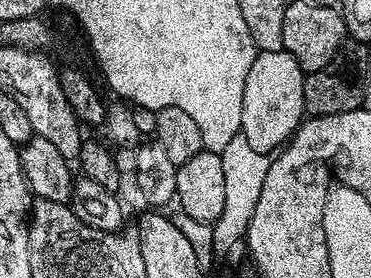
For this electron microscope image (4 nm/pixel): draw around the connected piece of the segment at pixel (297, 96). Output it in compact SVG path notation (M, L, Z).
M286 49L281 51L259 51L253 59L253 67L249 67L249 75L245 75L245 91L241 99L241 134L249 141L249 145L261 154L270 154L271 149L278 150L291 140L292 133L304 120L303 112L303 68L289 55Z

